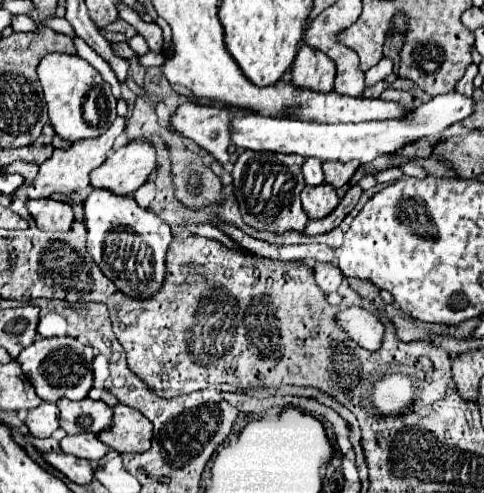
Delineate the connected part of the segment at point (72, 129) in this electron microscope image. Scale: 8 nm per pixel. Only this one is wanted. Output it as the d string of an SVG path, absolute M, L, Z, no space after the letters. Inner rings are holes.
M49 53L41 59L39 67L37 67L37 75L39 75L39 81L43 85L43 93L45 93L45 101L47 101L47 107L49 107L49 121L55 129L55 133L63 139L69 139L69 141L77 141L77 139L89 139L89 137L97 137L99 133L103 133L107 129L107 125L111 125L111 121L115 119L115 105L117 105L117 99L113 97L111 93L111 85L107 81L103 81L103 77L99 75L99 71L95 67L91 67L89 61L85 61L83 57L79 55L69 55L69 53ZM93 87L101 87L107 103L109 103L109 115L107 115L107 121L103 125L89 125L85 119L83 119L83 103L87 99L87 93L93 89Z

